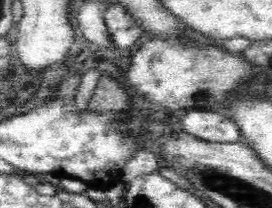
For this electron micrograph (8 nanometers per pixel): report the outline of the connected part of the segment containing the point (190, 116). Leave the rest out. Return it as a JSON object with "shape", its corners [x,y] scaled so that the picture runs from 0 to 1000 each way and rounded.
{"shape":[[[695,529],[658,582],[665,620],[695,649],[772,688],[860,688],[890,668],[875,601],[824,538],[772,529]]]}

